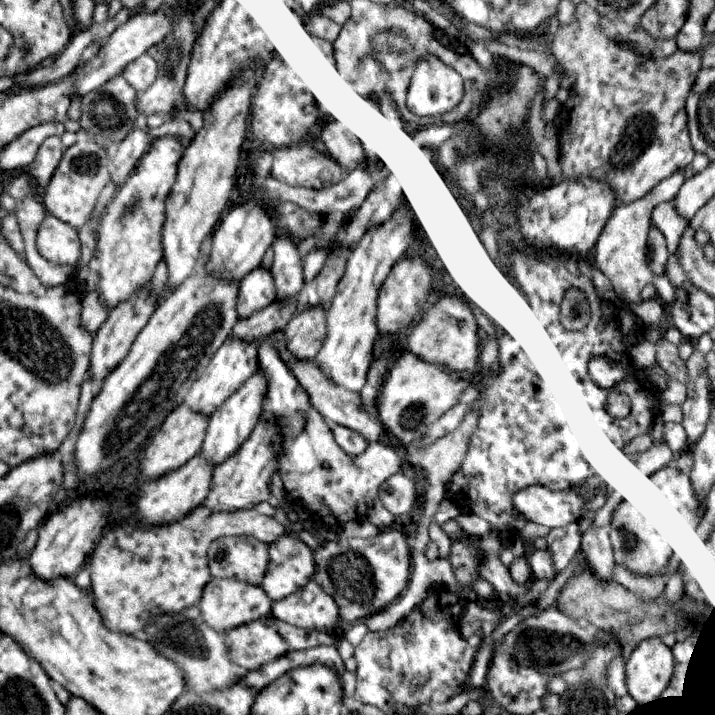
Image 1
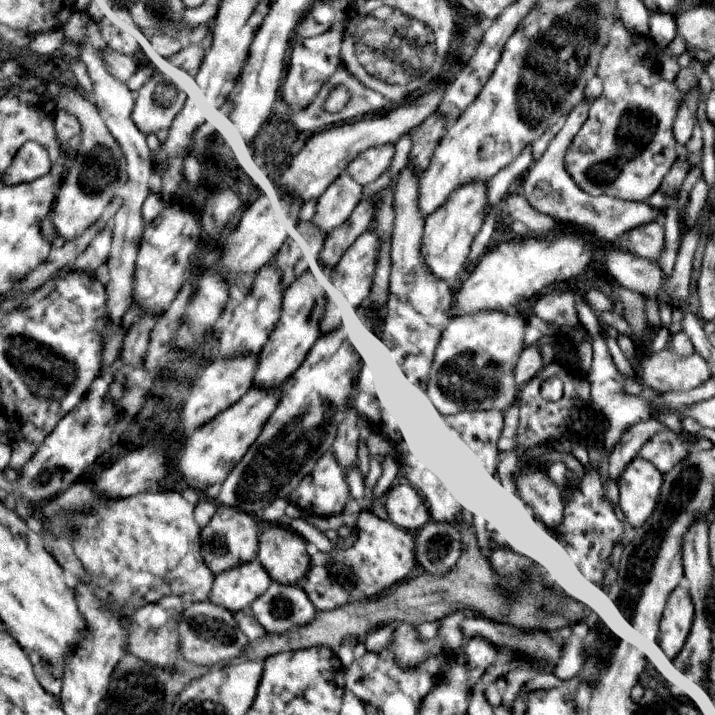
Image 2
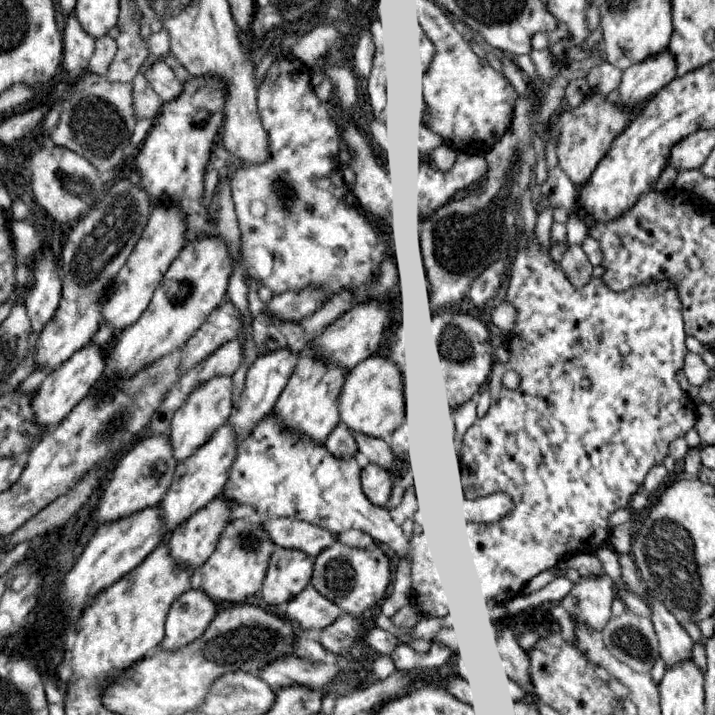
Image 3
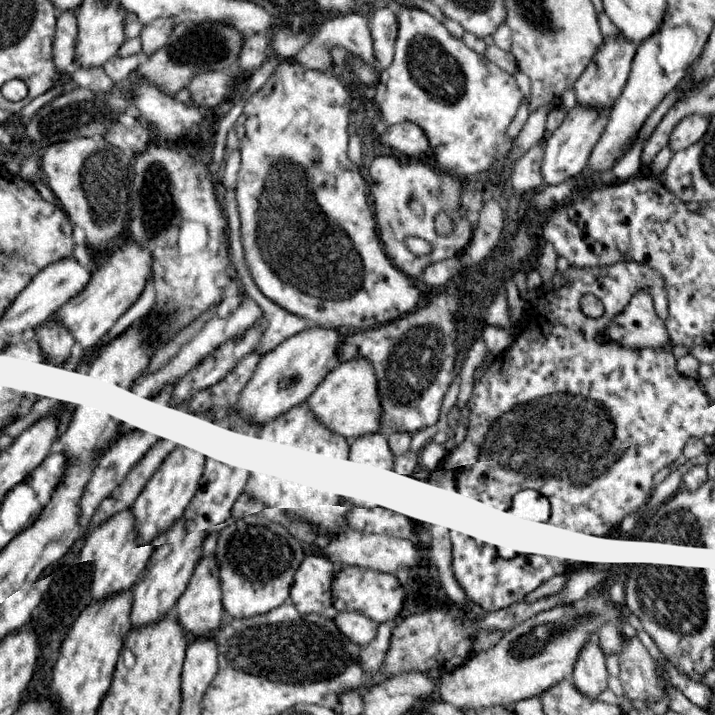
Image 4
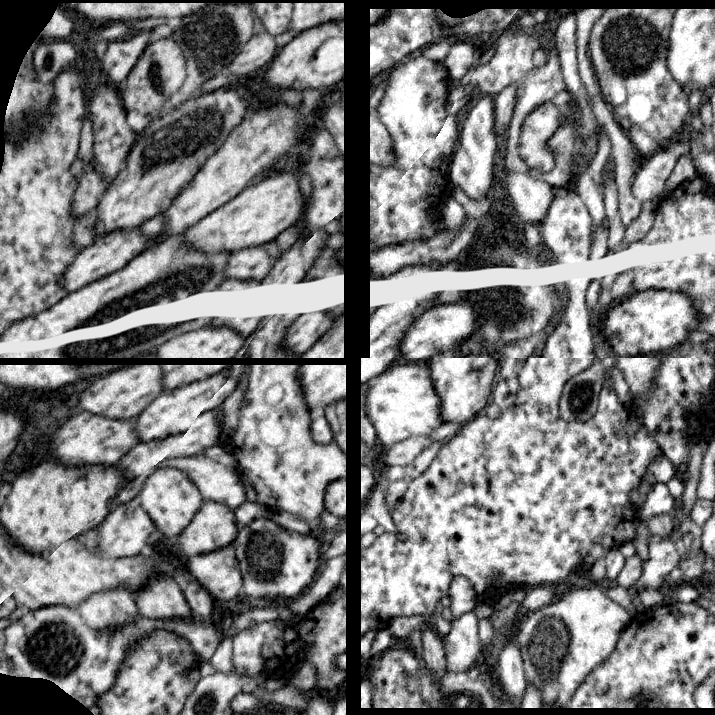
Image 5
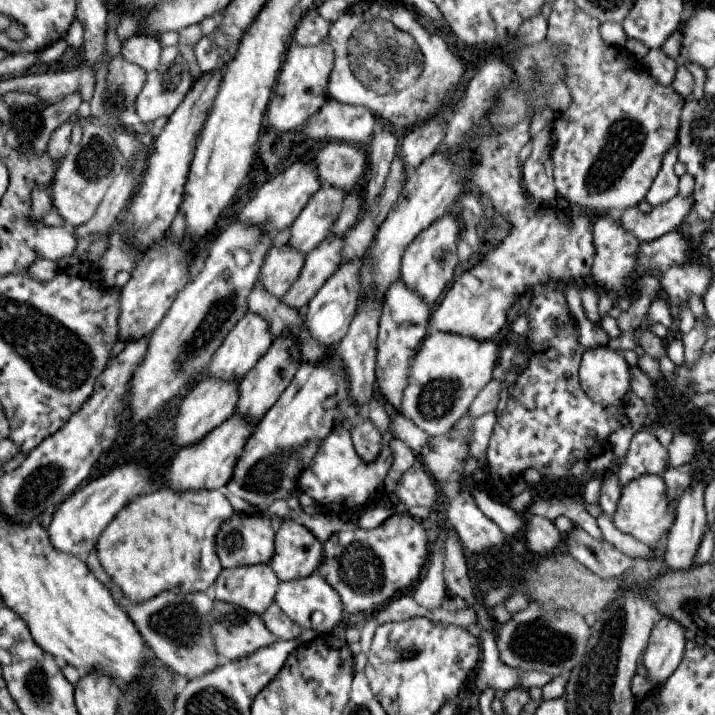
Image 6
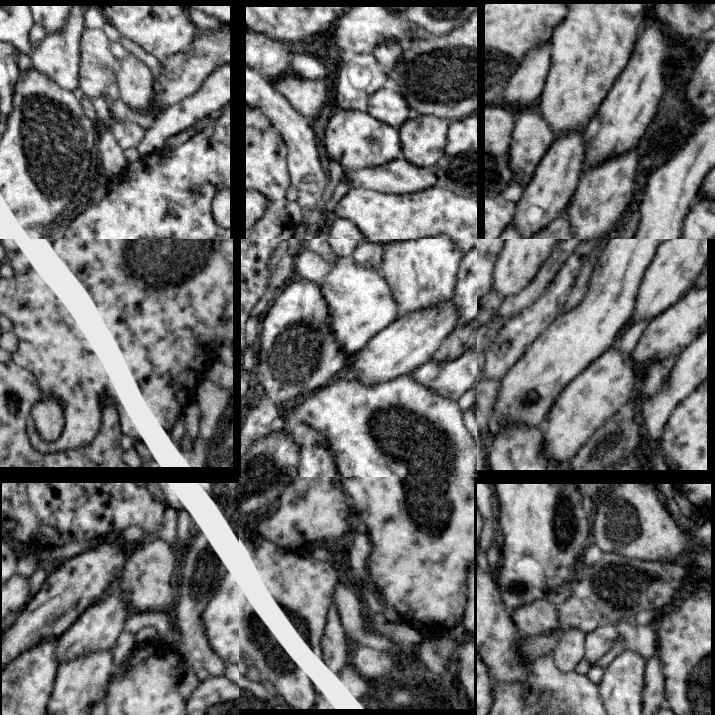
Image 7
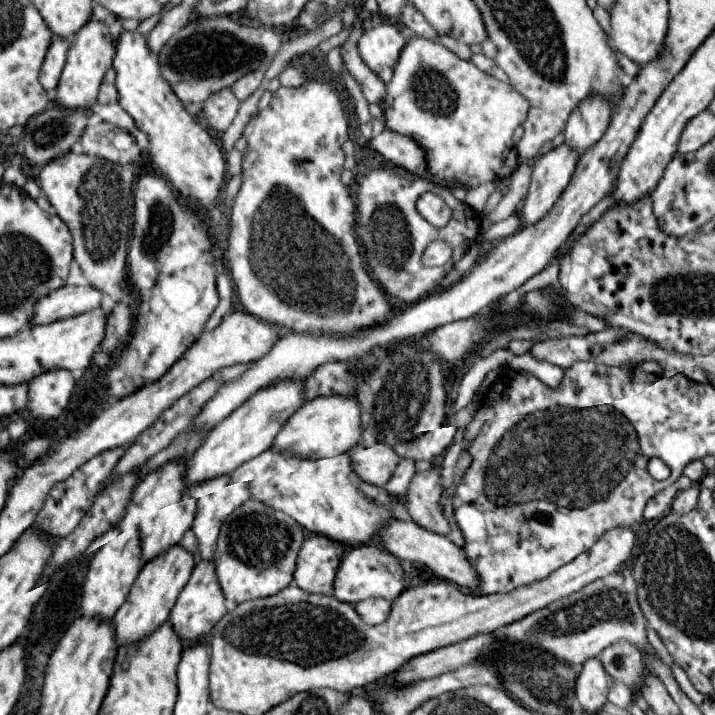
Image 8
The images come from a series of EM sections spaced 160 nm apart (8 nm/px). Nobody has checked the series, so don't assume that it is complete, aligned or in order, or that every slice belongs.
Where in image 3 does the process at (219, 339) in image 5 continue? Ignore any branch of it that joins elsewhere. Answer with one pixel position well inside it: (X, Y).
(210, 407)

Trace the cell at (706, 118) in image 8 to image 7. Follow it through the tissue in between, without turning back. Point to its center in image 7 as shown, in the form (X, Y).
(14, 596)

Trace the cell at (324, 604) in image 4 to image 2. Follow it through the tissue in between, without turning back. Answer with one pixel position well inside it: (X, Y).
(281, 552)

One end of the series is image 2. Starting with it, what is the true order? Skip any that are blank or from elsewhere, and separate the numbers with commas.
2, 6, 1, 5, 3, 7, 4, 8

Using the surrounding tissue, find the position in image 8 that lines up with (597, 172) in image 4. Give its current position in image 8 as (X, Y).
(595, 182)

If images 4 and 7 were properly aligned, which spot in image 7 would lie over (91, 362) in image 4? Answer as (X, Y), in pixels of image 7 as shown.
(627, 317)

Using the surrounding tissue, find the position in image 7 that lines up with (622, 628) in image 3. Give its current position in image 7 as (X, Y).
(116, 87)

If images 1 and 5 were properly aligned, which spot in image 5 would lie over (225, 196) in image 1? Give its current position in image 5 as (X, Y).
(290, 152)

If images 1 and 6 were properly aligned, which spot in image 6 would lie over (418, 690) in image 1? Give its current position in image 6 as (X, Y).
(428, 682)

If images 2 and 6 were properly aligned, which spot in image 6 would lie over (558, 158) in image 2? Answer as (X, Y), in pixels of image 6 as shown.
(546, 168)

